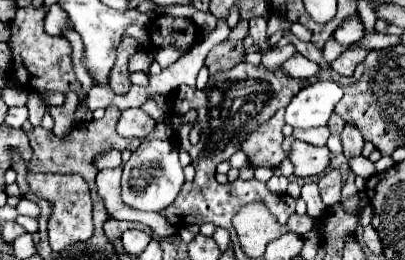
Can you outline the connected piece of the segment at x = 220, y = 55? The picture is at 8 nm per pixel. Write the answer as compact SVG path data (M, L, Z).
M240 19L240 23L234 27L234 31L230 33L230 37L226 41L222 41L220 45L216 45L208 55L206 55L206 61L204 65L208 67L210 75L214 73L220 73L220 71L228 71L232 69L234 65L242 63L244 61L244 55L246 55L246 49L242 45L244 37L248 35L248 21L246 19Z

